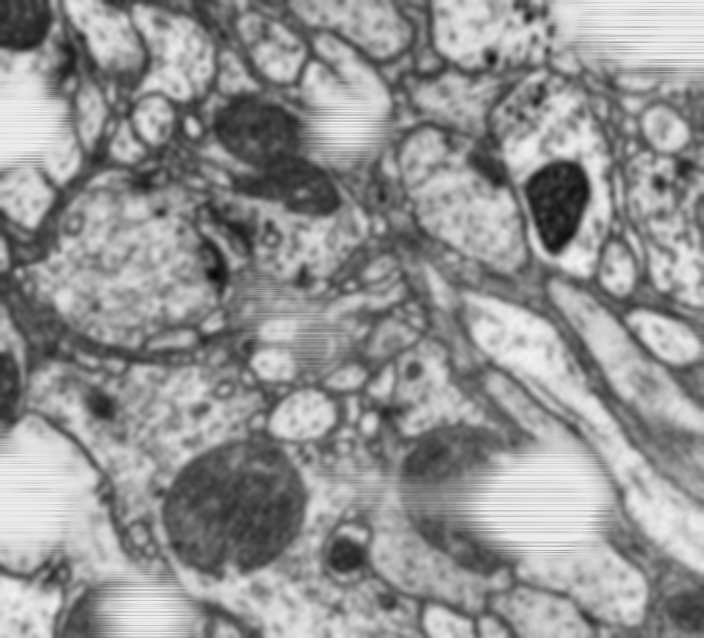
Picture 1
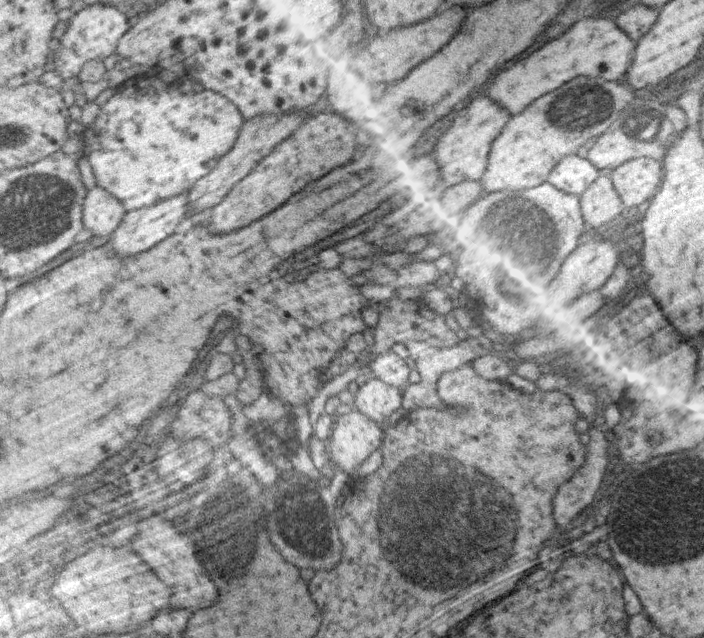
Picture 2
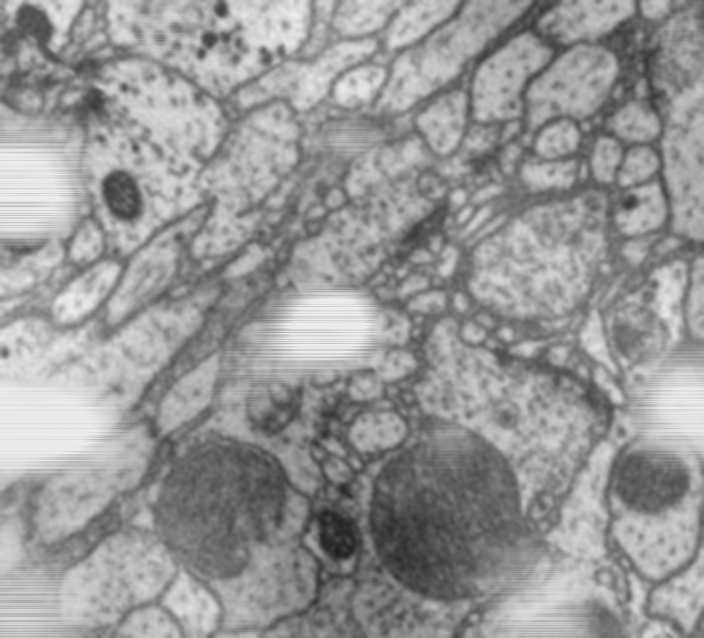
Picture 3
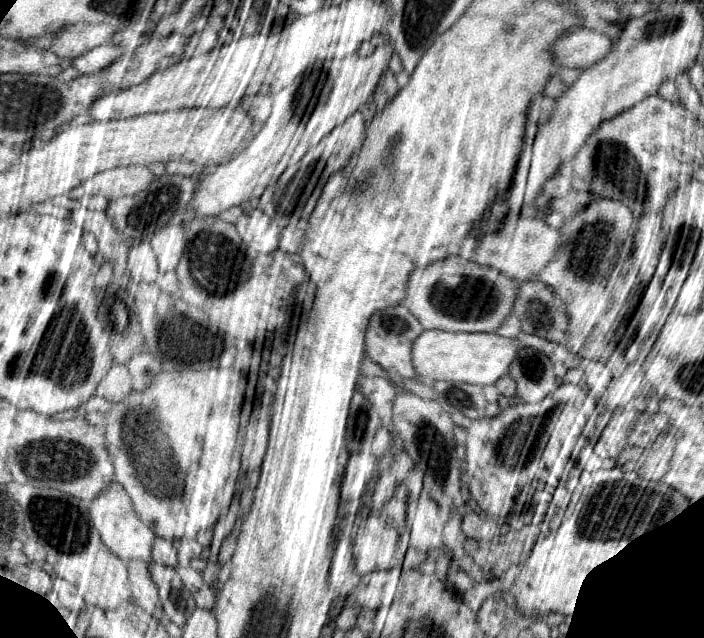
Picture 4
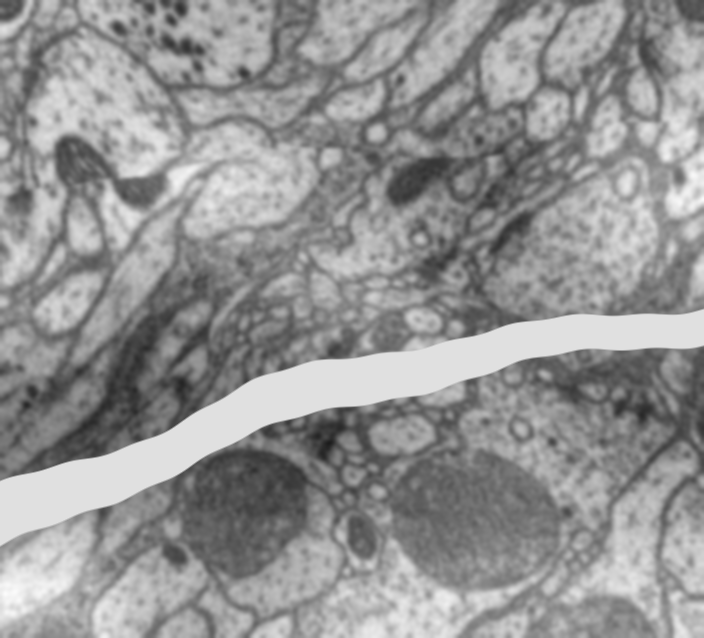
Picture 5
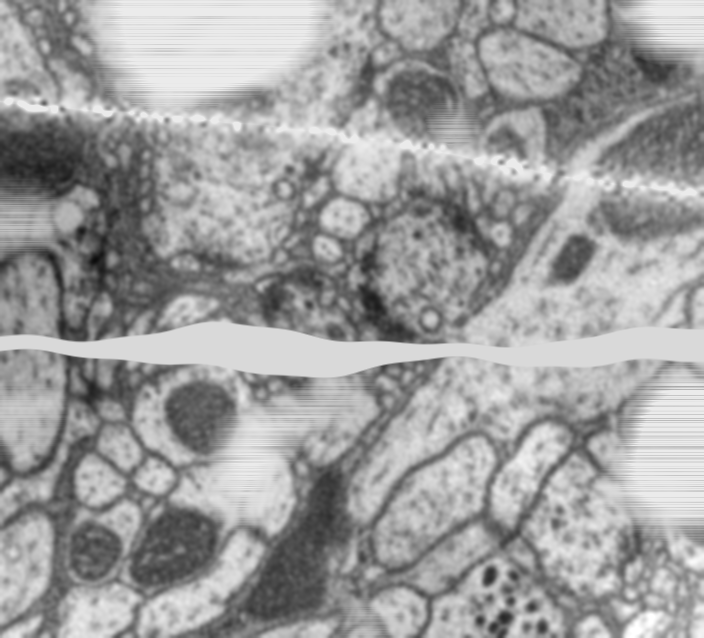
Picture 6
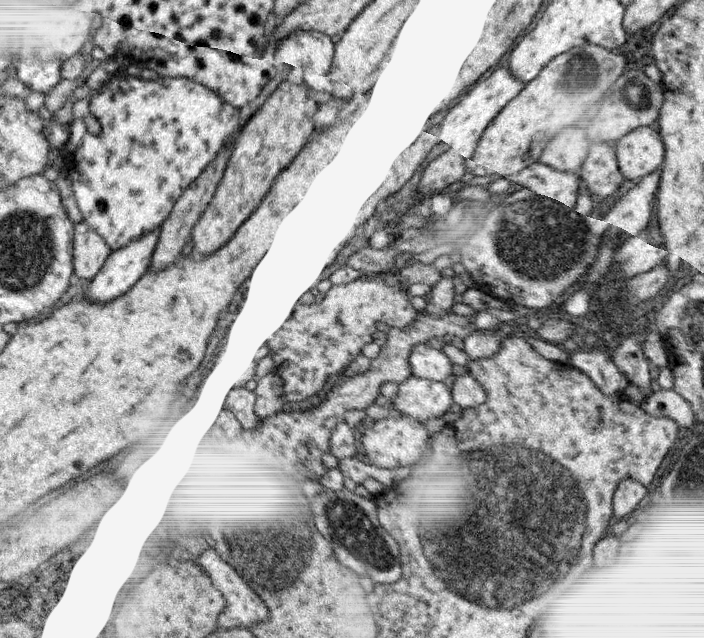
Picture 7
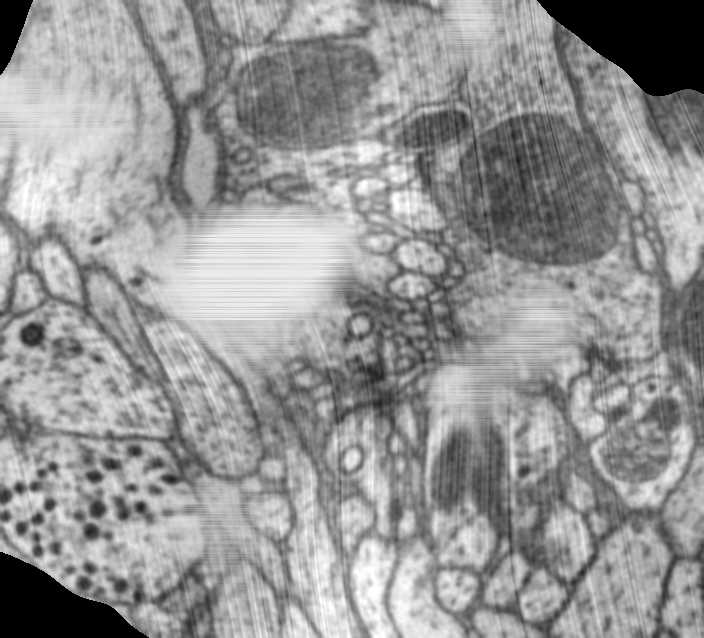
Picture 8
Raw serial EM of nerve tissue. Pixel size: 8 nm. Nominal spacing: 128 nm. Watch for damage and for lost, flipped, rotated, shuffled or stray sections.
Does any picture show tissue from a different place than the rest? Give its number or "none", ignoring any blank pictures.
4

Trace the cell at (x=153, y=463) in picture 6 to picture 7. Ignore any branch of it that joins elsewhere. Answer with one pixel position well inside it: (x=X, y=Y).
(x=567, y=151)

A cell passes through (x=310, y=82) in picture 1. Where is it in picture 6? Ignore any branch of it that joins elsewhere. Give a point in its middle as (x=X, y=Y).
(x=401, y=611)

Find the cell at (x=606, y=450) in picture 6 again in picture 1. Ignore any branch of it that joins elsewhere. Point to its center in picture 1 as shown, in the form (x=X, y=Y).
(x=617, y=275)

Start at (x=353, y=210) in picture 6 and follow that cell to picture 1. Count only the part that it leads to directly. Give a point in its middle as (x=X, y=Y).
(x=271, y=365)

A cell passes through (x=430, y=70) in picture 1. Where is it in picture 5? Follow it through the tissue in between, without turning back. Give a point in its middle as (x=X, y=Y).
(x=280, y=77)

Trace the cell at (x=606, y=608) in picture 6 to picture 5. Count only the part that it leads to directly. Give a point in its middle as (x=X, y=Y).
(x=101, y=113)

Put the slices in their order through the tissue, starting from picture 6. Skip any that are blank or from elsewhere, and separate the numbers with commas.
6, 2, 7, 8, 3, 5, 1

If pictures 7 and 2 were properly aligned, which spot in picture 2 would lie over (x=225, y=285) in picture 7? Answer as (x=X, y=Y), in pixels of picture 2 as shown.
(x=230, y=274)

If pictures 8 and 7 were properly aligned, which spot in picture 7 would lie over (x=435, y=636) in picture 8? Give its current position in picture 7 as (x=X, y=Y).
(x=565, y=88)

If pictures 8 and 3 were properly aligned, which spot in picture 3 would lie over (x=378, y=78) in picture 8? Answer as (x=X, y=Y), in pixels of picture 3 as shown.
(x=248, y=555)

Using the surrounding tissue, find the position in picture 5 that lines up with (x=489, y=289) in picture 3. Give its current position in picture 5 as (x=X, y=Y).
(x=518, y=294)

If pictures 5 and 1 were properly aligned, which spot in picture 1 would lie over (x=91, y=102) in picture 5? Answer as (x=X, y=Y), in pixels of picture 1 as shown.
(x=548, y=125)

